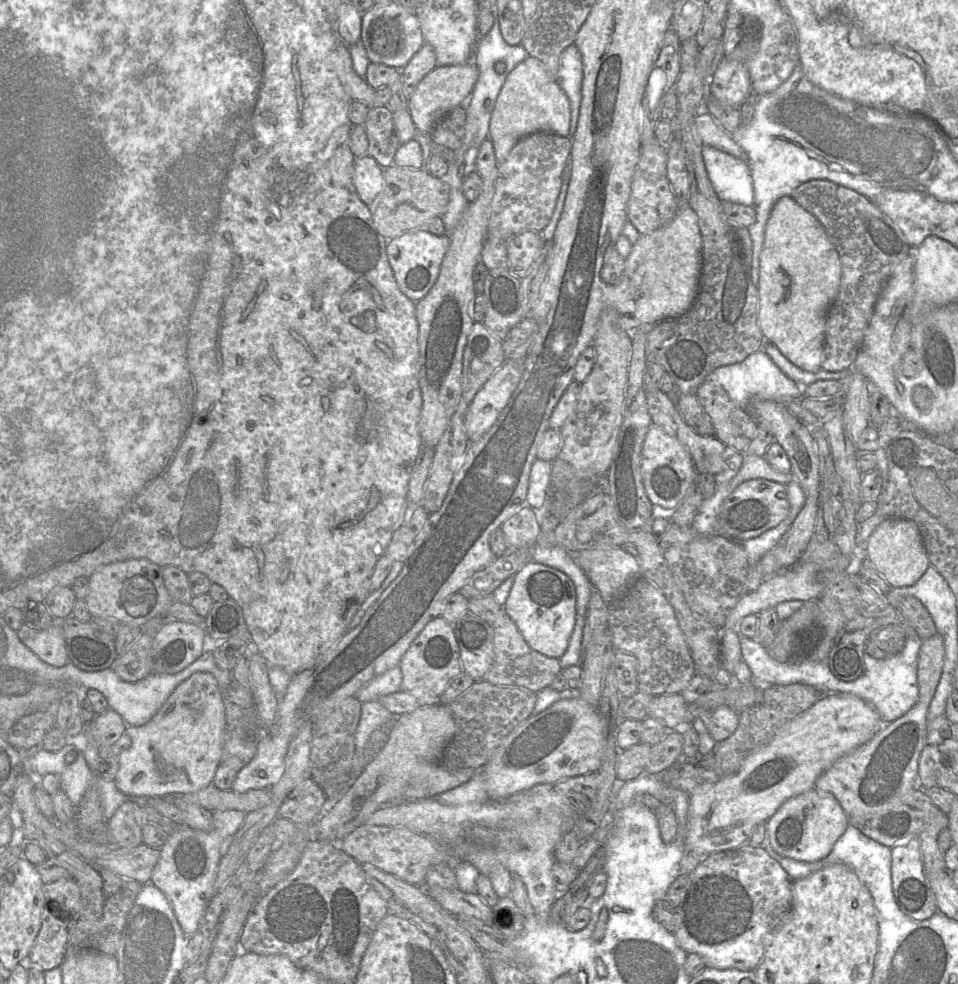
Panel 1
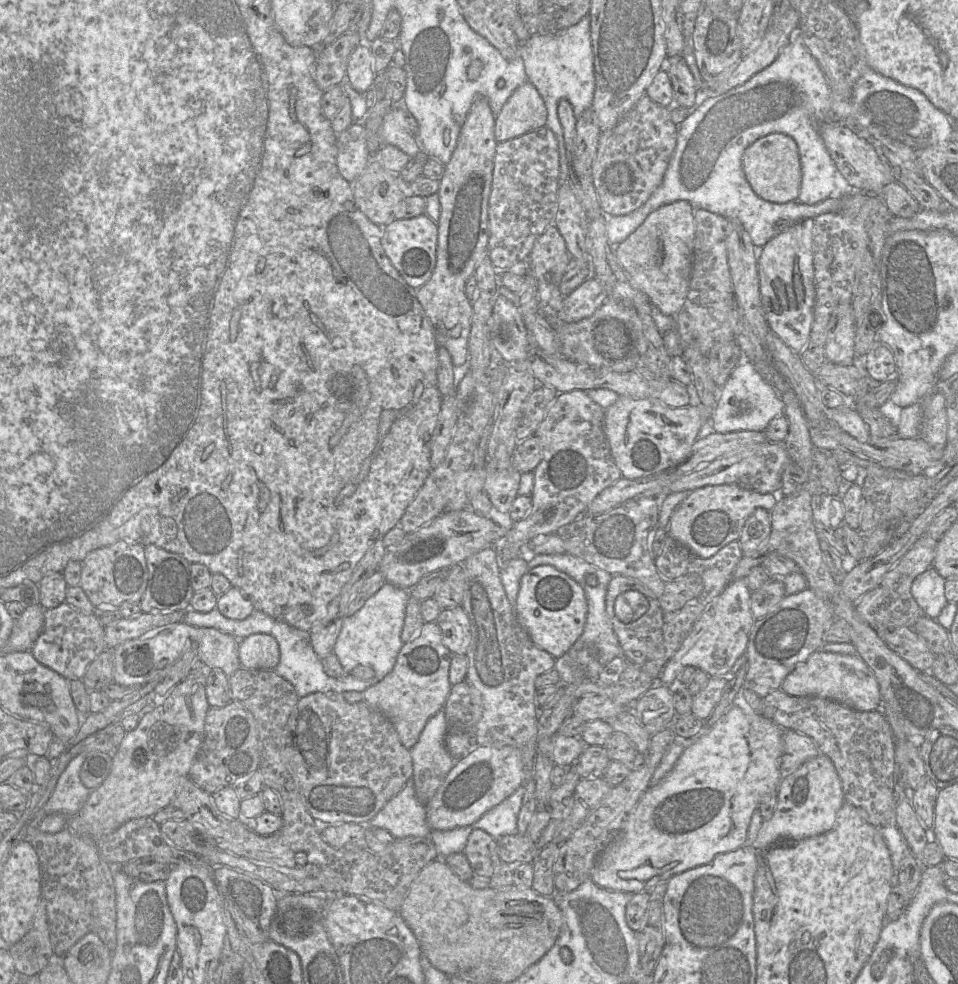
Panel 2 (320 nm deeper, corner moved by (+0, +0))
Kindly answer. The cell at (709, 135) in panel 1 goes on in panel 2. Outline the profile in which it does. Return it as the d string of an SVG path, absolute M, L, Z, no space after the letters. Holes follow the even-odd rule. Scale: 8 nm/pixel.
M772 133L756 140L743 153L742 168L757 196L772 203L797 201L801 184L799 151L794 139L783 133Z

